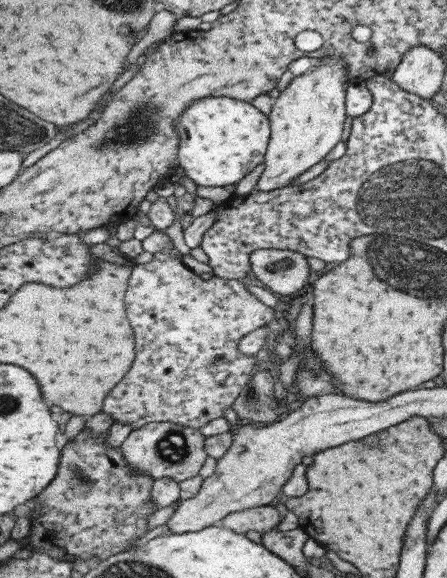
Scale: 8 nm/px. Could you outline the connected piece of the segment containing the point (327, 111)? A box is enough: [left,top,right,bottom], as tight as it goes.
[257,55,347,192]

